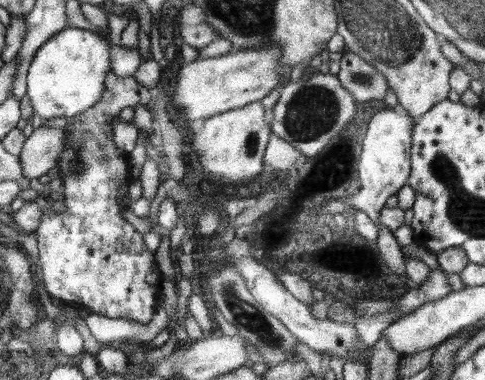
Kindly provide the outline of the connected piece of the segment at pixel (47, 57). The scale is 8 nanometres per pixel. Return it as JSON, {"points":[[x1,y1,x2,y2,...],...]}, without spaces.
{"points":[[65,27,45,41,35,53,27,73,27,94,38,122,78,116,101,99,111,70,110,44,97,33]]}

